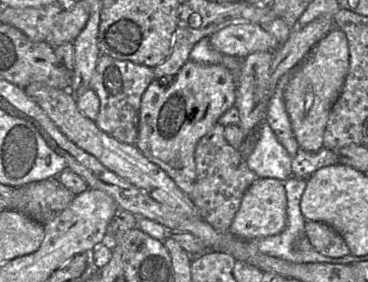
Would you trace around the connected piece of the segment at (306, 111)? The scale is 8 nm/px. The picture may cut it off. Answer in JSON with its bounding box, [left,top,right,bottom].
[284,29,349,152]

